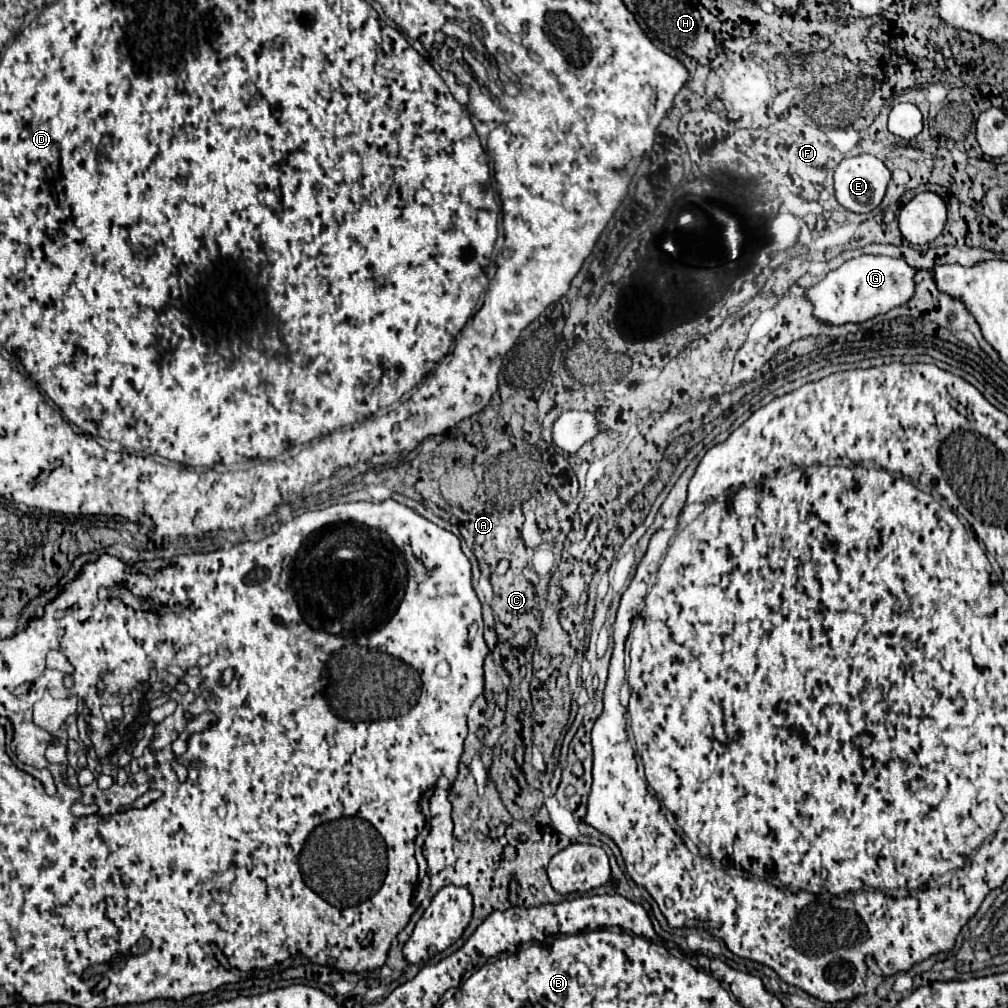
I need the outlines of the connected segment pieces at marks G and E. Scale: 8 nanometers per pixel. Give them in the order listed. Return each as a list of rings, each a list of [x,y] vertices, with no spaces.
[[[859,256],[853,260],[843,262],[837,270],[829,272],[819,284],[815,284],[813,288],[807,290],[807,298],[813,302],[815,306],[815,316],[819,320],[831,322],[831,324],[847,324],[847,322],[863,322],[869,320],[877,314],[887,314],[891,308],[901,306],[903,302],[907,302],[913,292],[915,292],[915,268],[907,266],[907,262],[903,262],[903,258],[889,258],[889,256]]]
[[[869,154],[847,158],[835,168],[835,198],[843,208],[867,214],[881,204],[889,180],[891,172],[879,158]]]

